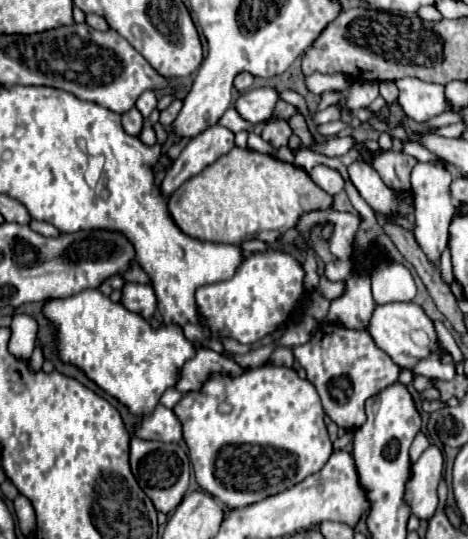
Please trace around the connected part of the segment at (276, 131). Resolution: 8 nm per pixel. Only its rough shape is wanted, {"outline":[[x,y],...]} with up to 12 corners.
{"outline":[[281,121],[265,125],[261,139],[271,147],[287,145],[293,129]]}

